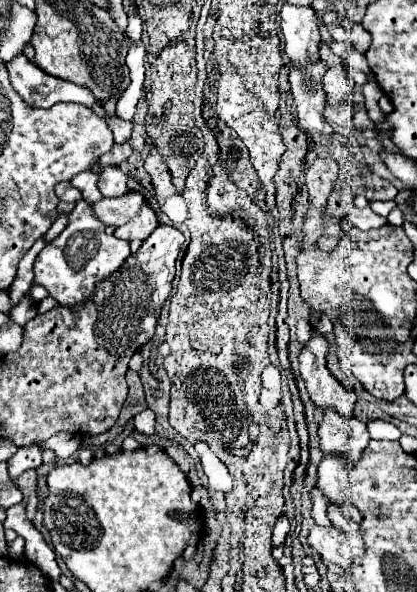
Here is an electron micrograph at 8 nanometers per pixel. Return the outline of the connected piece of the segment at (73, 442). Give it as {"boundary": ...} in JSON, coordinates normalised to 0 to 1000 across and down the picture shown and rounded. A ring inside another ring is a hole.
{"boundary":[[[144,730],[139,735],[91,750],[91,755],[106,762],[120,758],[144,774],[163,774],[194,753],[189,735],[173,735],[158,730]]]}

